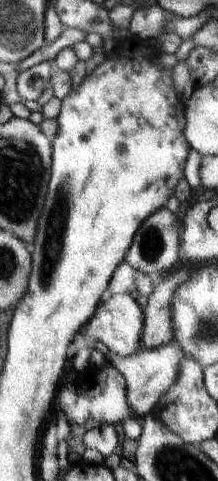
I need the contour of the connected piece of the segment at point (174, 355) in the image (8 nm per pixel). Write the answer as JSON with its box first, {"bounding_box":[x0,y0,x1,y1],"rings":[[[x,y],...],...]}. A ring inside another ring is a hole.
{"bounding_box":[94,341,187,422],"rings":[[[171,341],[171,343],[155,349],[139,350],[137,353],[127,357],[121,357],[109,351],[109,348],[107,349],[103,342],[95,342],[94,349],[101,351],[107,361],[126,379],[126,402],[130,407],[130,411],[139,422],[143,421],[147,414],[153,413],[159,398],[167,393],[167,388],[175,381],[179,363],[182,362],[183,358],[187,358],[176,341]]]}

